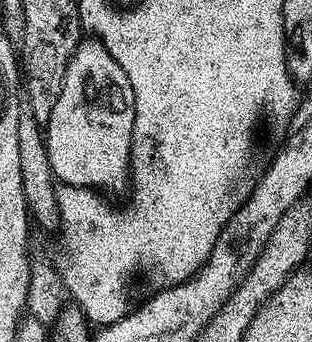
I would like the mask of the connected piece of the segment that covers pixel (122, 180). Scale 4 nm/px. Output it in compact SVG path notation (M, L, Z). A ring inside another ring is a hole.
M85 39L80 42L71 56L66 68L65 83L61 96L53 107L53 115L49 115L49 123L45 127L47 133L47 153L45 159L51 164L56 178L62 184L76 185L82 189L119 189L128 184L131 168L131 140L133 139L133 115L135 100L132 85L124 68L111 55L108 49L97 39Z

